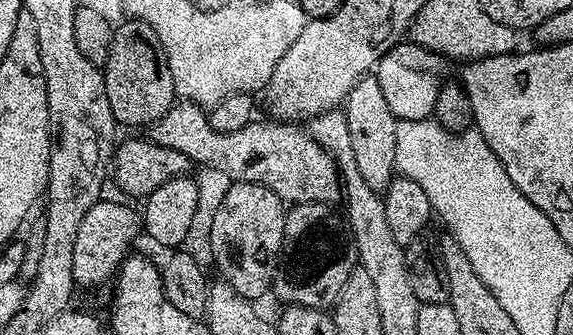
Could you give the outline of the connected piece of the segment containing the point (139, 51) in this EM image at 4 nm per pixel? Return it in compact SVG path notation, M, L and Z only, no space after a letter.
M123 20L123 23L118 23L115 26L109 60L101 69L105 80L105 93L109 96L109 108L113 108L113 116L120 127L150 128L163 119L177 101L173 88L173 72L169 72L169 60L165 56L165 48L161 48L161 40L157 40L157 32L153 32L149 24L134 20Z

